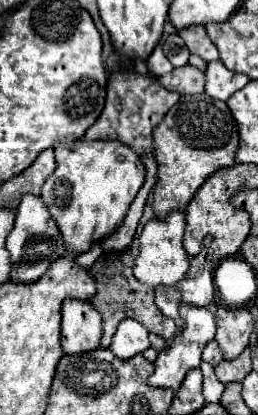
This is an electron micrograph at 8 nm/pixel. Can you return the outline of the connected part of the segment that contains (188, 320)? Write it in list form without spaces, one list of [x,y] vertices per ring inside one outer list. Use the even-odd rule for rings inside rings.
[[[180,304],[180,316],[184,320],[184,328],[180,334],[176,334],[168,346],[158,354],[154,366],[154,374],[148,378],[148,384],[150,386],[158,386],[158,388],[170,388],[170,390],[178,390],[186,372],[192,370],[192,368],[198,368],[202,358],[202,350],[204,346],[214,338],[214,332],[216,332],[216,324],[214,324],[214,314],[210,308],[200,308],[200,306],[192,306],[192,304]]]

